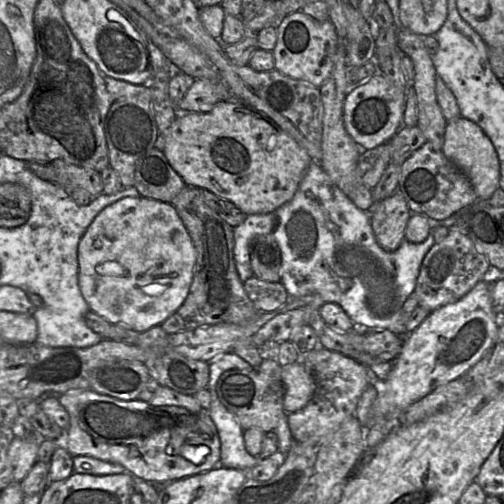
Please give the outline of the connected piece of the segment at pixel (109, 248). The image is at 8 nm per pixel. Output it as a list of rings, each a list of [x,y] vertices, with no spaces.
[[[142,196],[124,197],[102,209],[88,226],[78,244],[78,285],[80,292],[91,311],[98,314],[111,324],[144,332],[154,326],[161,325],[169,316],[177,311],[184,303],[193,280],[196,251],[191,236],[176,209],[171,203],[165,203]]]

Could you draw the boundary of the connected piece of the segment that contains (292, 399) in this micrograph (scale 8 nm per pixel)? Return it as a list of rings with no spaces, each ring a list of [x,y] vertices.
[[[299,360],[282,367],[284,385],[284,409],[287,414],[303,409],[316,391],[312,372]]]

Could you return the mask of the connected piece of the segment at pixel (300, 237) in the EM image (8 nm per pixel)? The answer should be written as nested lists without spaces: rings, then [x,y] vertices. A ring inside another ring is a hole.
[[[312,161],[293,198],[266,214],[247,215],[246,219],[234,229],[234,261],[240,280],[245,282],[253,277],[250,264],[249,242],[256,236],[267,235],[274,238],[281,254],[281,283],[290,298],[318,294],[324,302],[336,303],[343,308],[356,326],[371,330],[389,330],[406,336],[407,316],[403,304],[414,292],[422,261],[436,243],[434,230],[437,226],[447,228],[456,225],[456,214],[444,220],[428,219],[430,233],[422,243],[411,243],[404,239],[395,251],[386,251],[377,243],[367,212],[359,209],[330,179],[319,163]]]

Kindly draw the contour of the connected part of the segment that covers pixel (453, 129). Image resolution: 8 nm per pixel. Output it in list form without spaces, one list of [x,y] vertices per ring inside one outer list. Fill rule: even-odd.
[[[462,116],[447,122],[444,155],[470,180],[478,200],[487,200],[500,187],[500,163],[496,149],[480,126]]]

